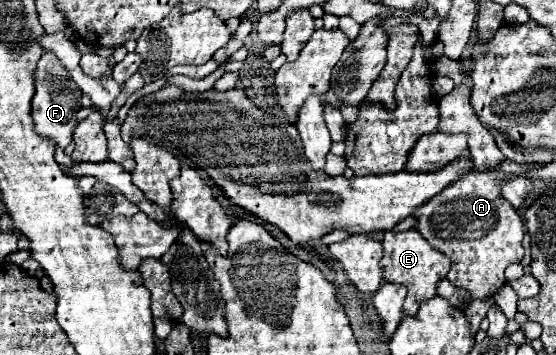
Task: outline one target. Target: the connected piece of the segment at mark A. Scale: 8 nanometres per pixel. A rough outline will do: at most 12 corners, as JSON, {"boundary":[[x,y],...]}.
{"boundary":[[502,172],[460,176],[416,208],[414,230],[476,298],[524,256]]}

